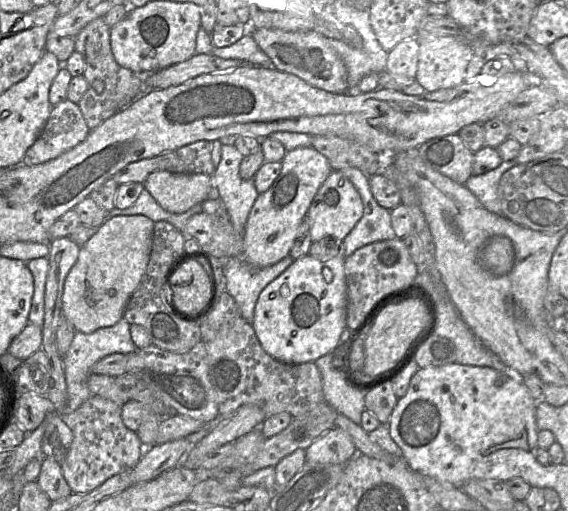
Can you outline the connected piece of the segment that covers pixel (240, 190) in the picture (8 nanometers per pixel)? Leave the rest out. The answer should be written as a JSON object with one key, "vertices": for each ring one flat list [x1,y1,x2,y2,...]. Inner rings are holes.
{"vertices":[[222,145,221,161,212,175,212,186,219,192,219,197,223,201,230,222,235,232,244,235,244,229,252,206,259,196,254,184,254,180,244,180,239,174,239,167,243,160,243,155,233,146]]}

